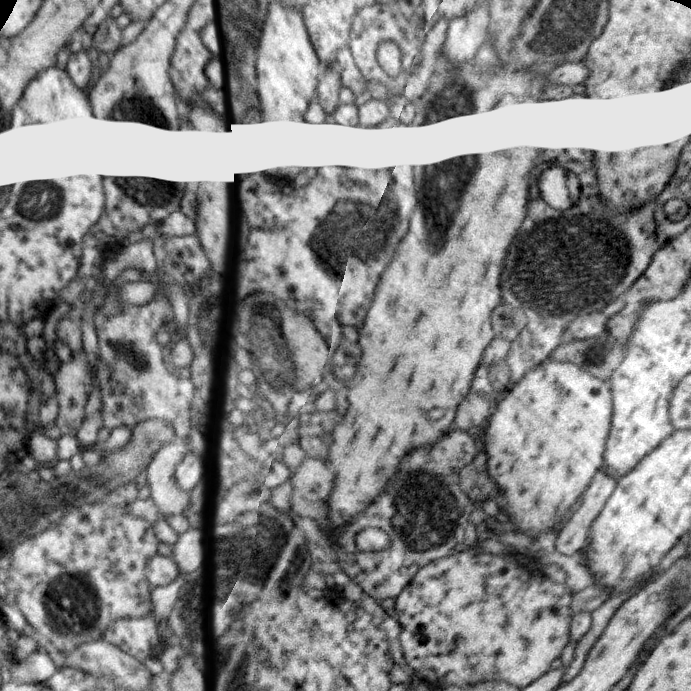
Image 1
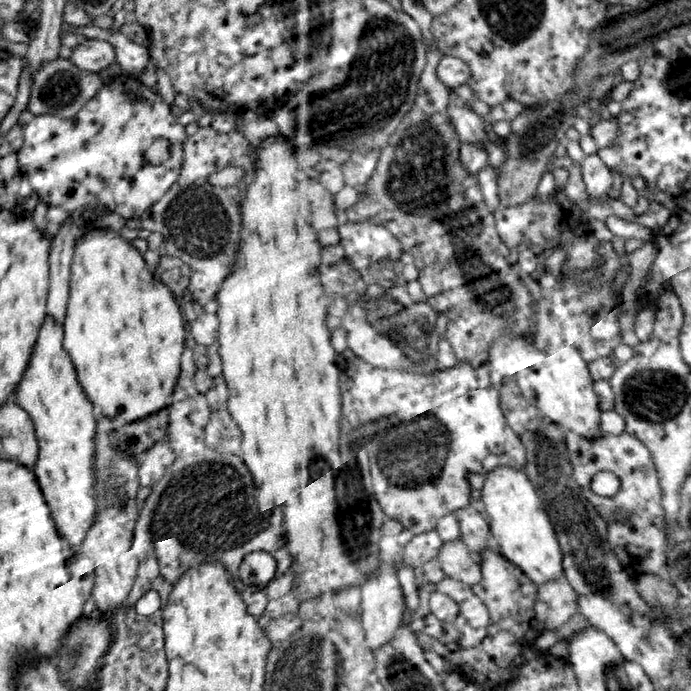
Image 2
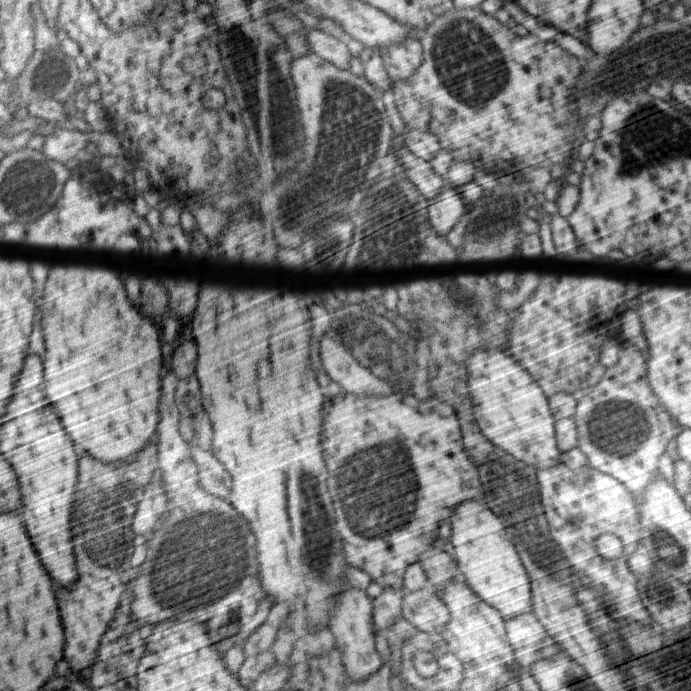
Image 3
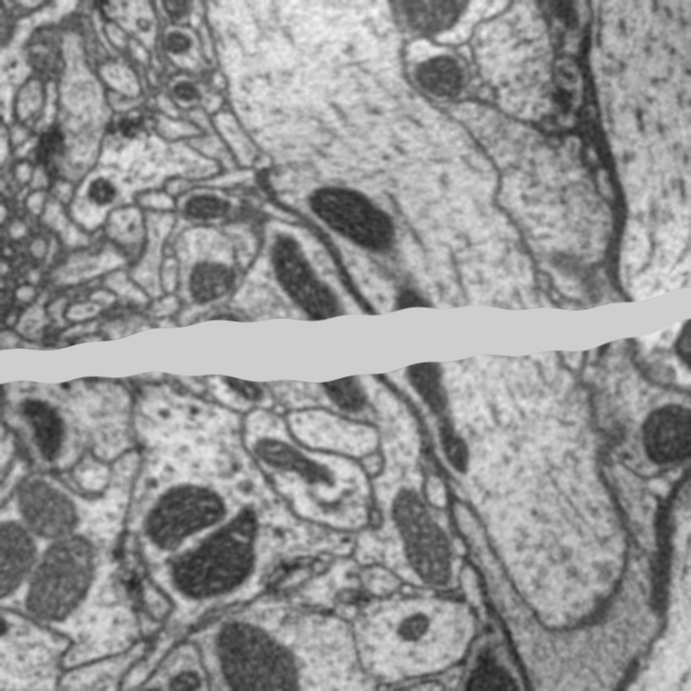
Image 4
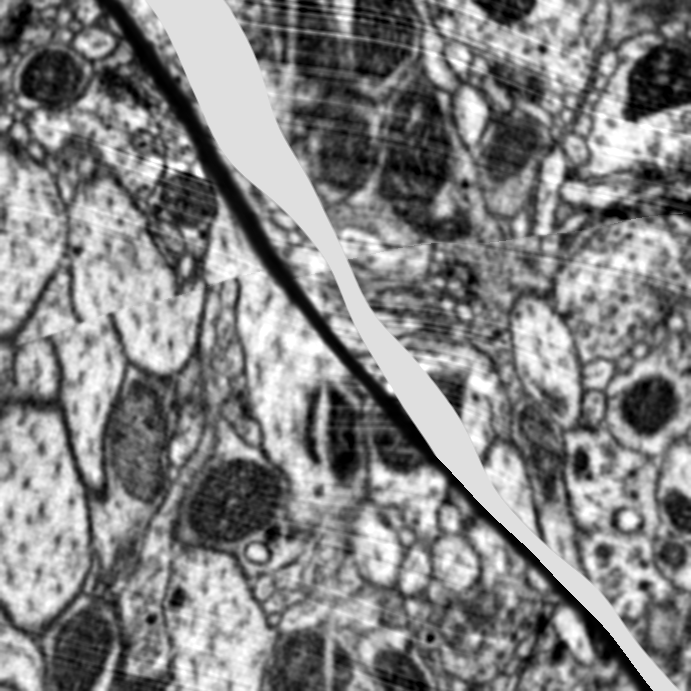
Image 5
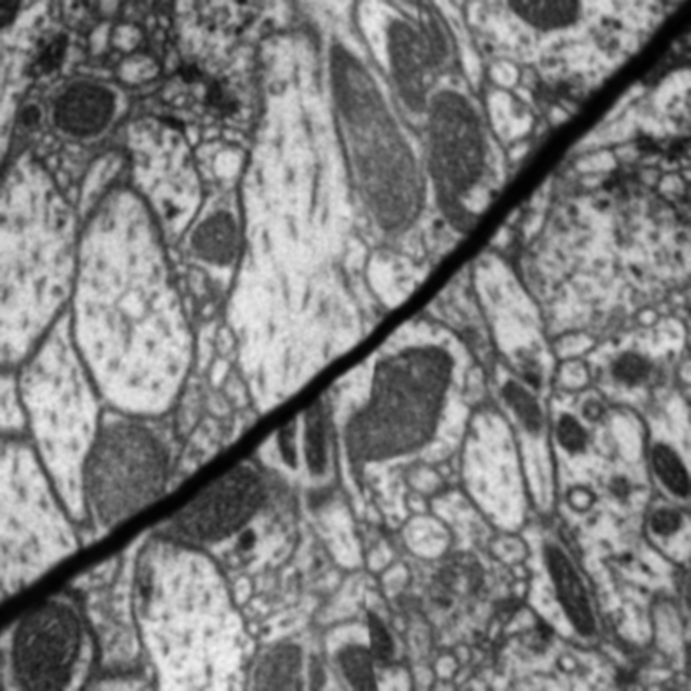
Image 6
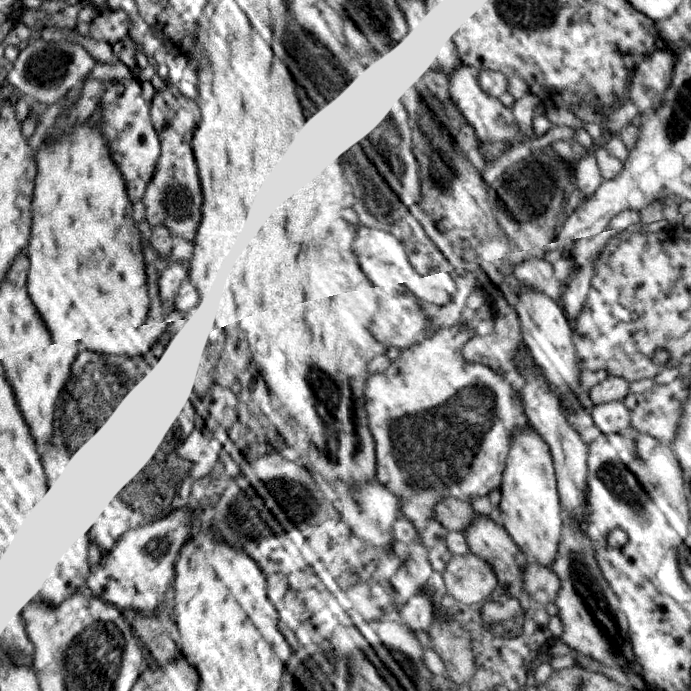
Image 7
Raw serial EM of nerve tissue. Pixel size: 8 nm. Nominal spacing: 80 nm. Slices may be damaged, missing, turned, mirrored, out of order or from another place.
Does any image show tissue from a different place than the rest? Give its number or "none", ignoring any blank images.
4

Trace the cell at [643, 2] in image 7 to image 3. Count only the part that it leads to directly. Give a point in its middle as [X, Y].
[619, 3]

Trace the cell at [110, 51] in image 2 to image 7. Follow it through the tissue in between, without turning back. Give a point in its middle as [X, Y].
[109, 27]

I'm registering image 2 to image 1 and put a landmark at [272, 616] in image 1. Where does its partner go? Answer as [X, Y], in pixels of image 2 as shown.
[288, 65]

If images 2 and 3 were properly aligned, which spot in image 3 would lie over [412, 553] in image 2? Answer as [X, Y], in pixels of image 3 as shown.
[384, 603]

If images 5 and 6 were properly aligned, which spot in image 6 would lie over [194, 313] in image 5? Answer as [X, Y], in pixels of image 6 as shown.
[187, 369]

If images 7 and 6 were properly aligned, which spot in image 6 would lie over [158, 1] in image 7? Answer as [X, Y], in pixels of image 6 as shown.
[201, 44]

